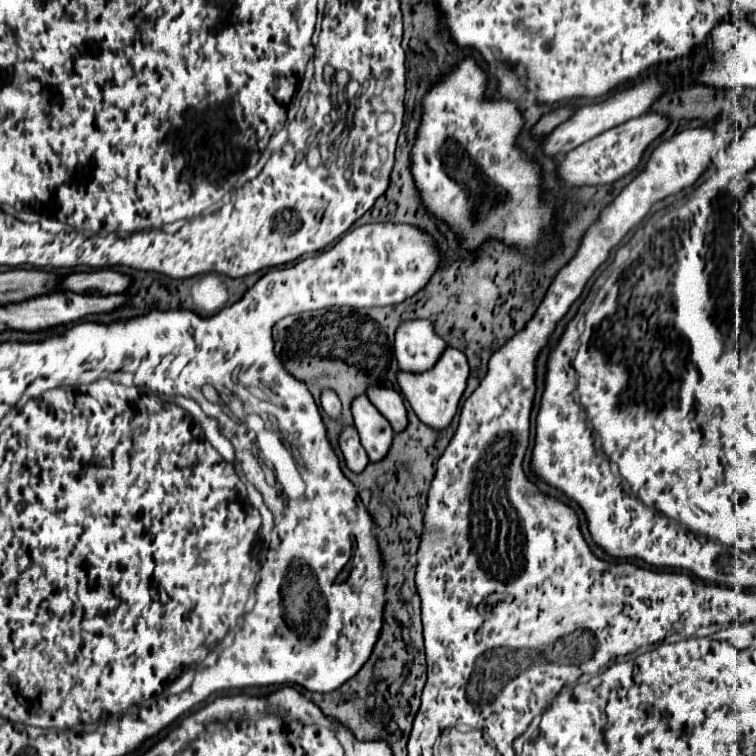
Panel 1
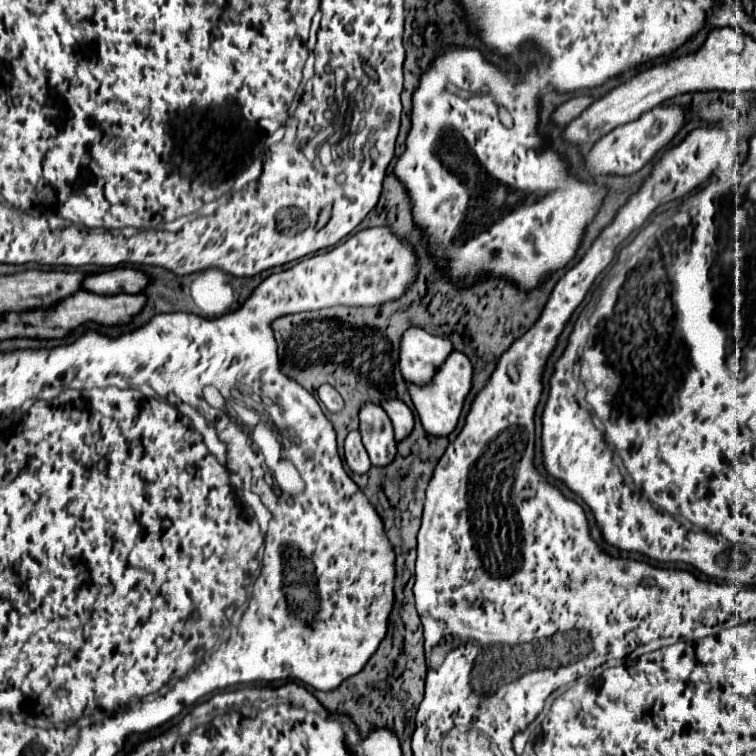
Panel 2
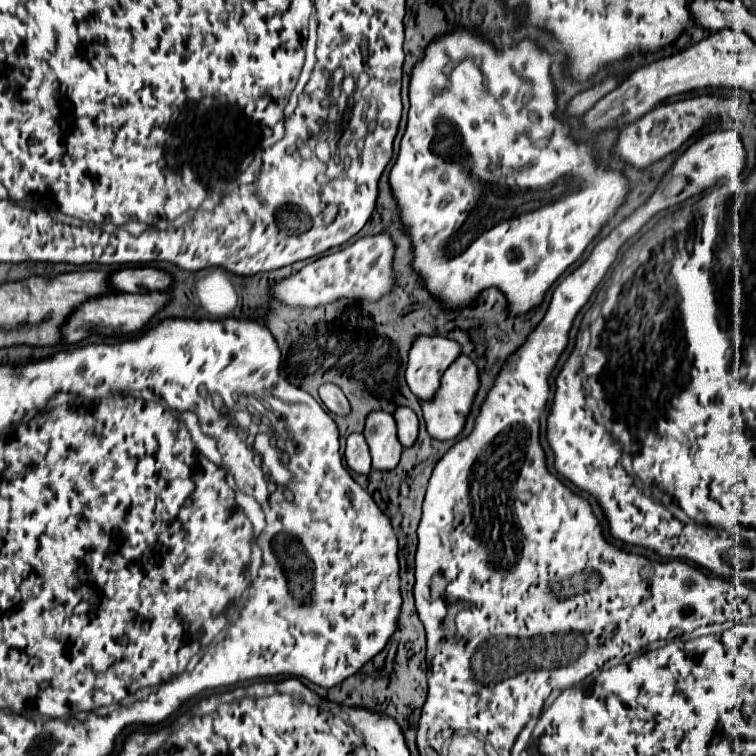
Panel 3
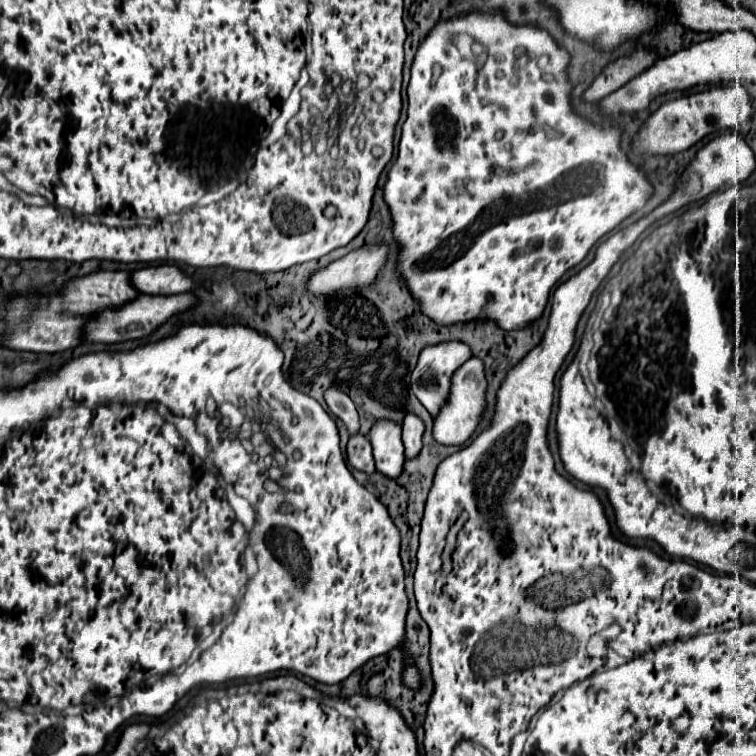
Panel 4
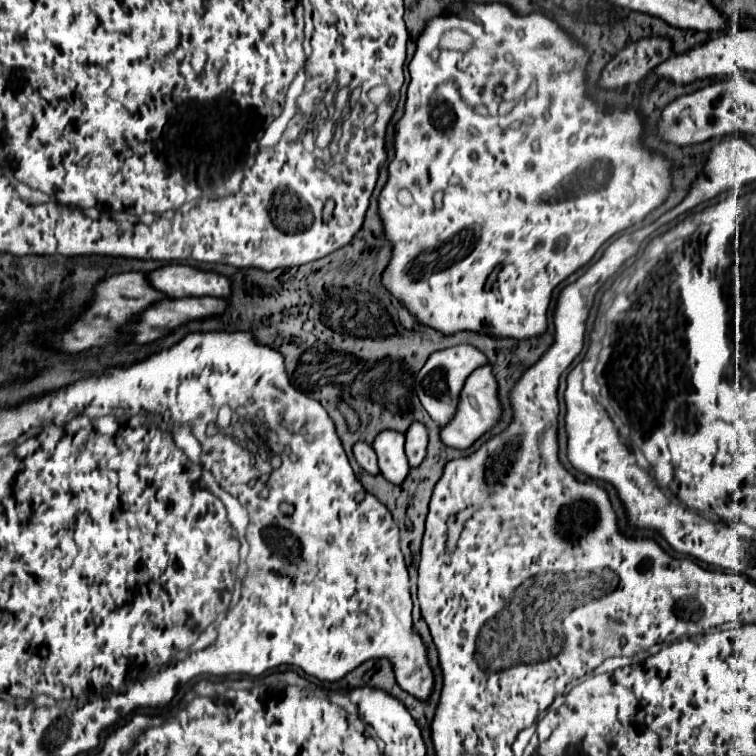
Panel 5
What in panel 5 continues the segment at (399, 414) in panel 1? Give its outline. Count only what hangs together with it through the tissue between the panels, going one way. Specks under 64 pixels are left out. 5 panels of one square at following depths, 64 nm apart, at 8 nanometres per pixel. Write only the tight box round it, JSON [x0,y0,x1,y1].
[406,422,428,466]

